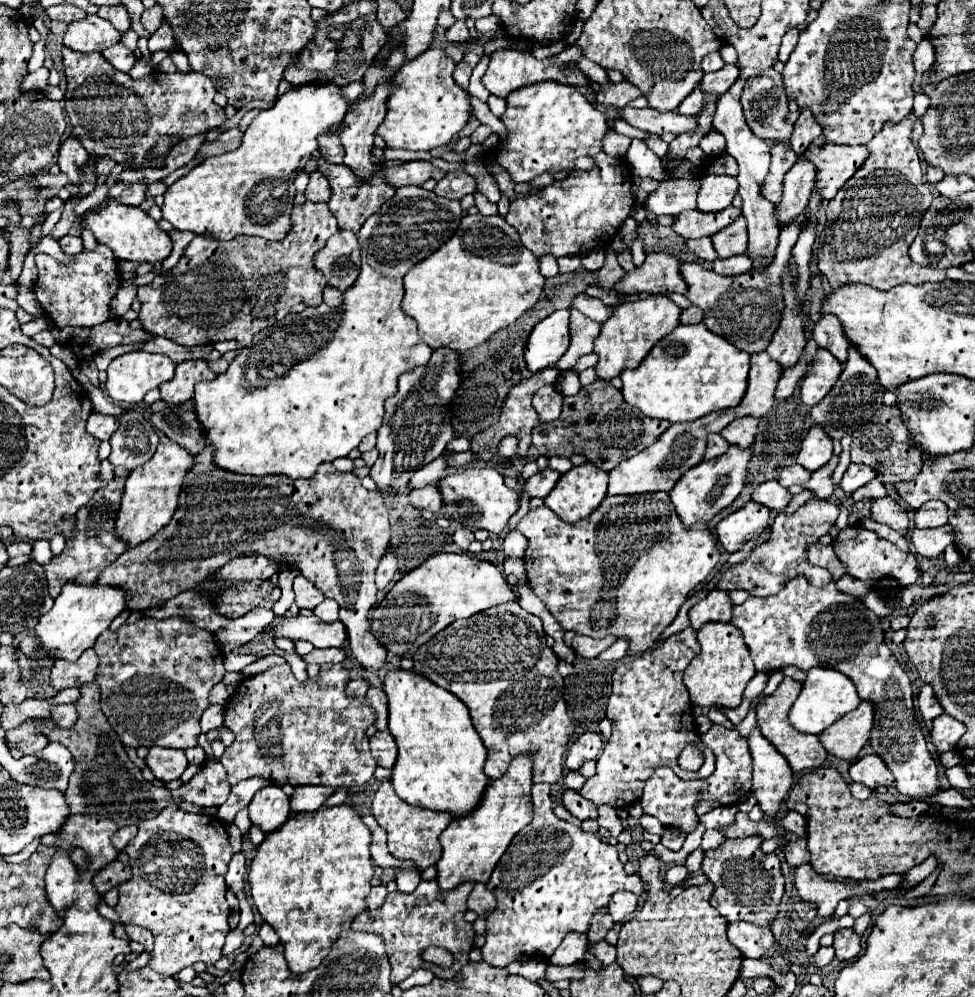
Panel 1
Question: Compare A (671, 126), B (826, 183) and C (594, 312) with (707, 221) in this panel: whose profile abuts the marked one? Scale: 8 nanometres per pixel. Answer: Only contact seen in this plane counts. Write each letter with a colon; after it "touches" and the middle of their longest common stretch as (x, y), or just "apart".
A: apart
B: apart
C: apart

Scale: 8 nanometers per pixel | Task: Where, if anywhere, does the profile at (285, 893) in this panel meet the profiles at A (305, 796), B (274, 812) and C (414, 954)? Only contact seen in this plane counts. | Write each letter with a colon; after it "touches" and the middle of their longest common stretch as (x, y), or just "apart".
A: touches (308, 810)
B: touches (280, 826)
C: touches (355, 915)

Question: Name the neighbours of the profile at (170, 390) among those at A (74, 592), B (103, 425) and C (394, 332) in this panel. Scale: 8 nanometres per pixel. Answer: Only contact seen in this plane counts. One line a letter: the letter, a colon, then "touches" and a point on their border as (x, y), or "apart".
A: apart
B: apart
C: touches (200, 382)

